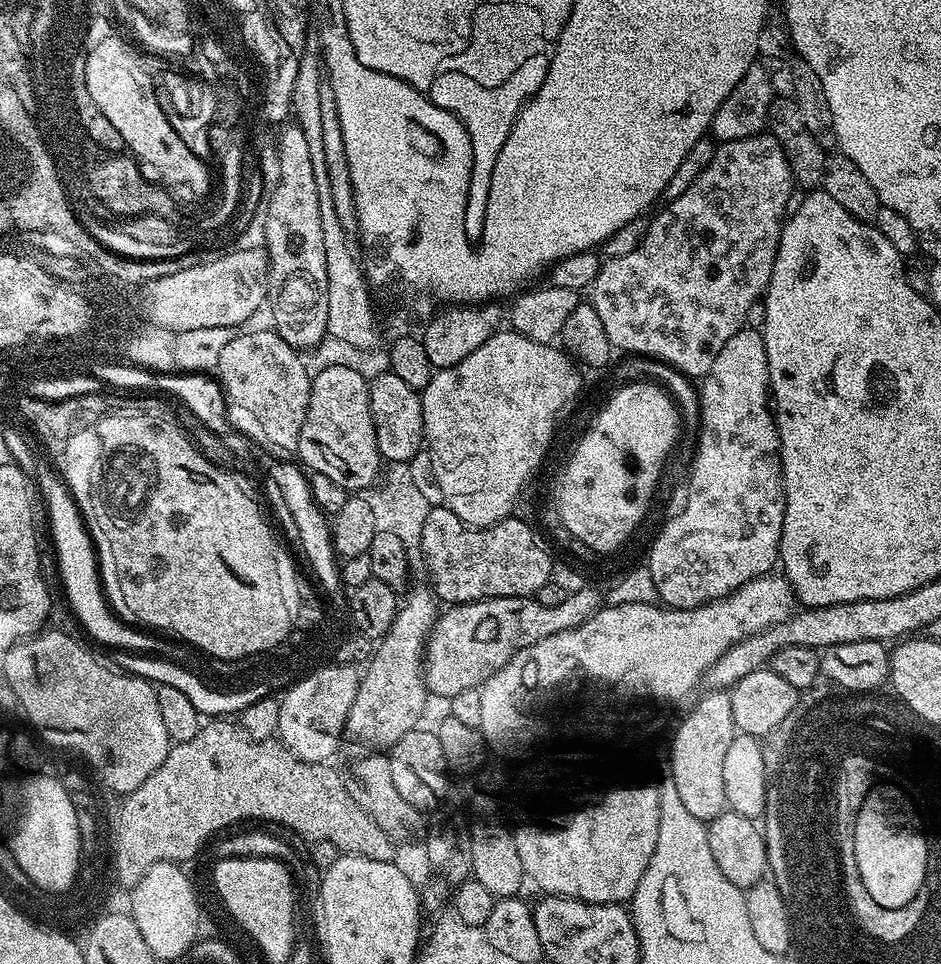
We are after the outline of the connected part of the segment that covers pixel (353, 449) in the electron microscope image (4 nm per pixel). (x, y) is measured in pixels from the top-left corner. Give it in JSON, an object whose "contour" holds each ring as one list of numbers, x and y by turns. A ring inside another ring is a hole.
{"contour":[[332,364,311,377,312,389,306,410,306,422,302,422,302,434,295,451,300,455,299,463,305,469,326,474,338,482,349,494,360,494,367,490,382,472,382,457,374,434,374,418,370,414,368,397,369,381,356,368,348,364]]}

